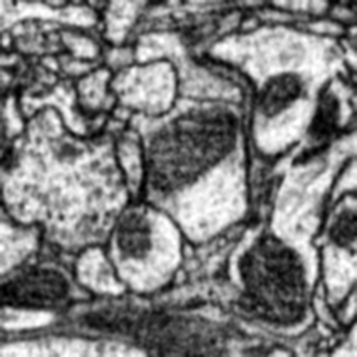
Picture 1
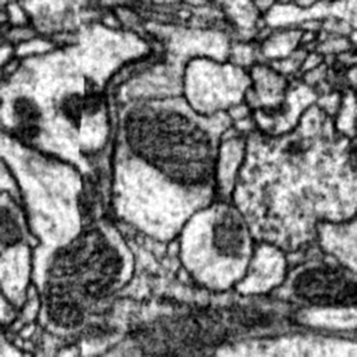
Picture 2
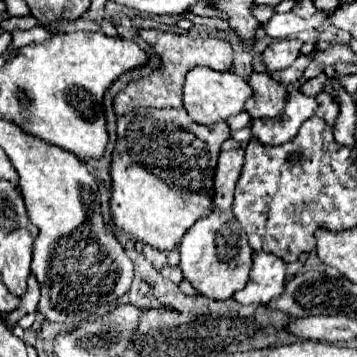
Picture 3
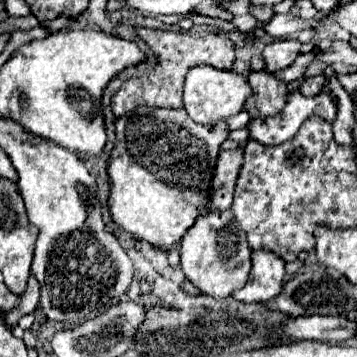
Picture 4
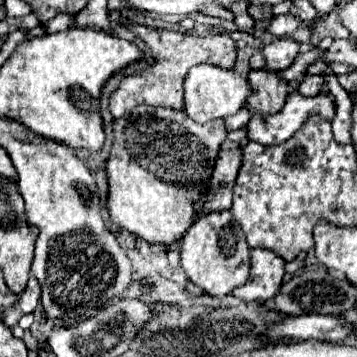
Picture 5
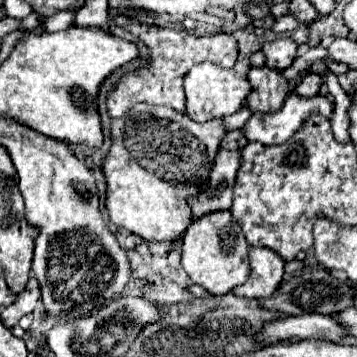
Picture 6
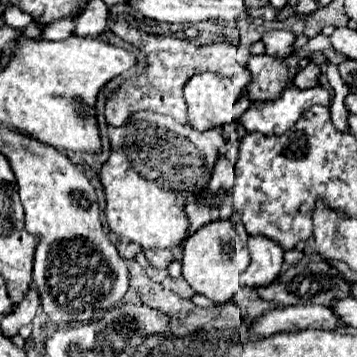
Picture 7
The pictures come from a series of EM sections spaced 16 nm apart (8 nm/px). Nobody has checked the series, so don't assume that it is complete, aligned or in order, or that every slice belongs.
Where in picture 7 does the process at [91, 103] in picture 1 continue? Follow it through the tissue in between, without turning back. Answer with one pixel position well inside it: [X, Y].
[270, 75]

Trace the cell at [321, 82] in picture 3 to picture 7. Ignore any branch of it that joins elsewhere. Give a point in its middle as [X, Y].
[307, 78]

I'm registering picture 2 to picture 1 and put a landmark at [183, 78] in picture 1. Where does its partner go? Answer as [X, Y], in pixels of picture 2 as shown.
[178, 78]

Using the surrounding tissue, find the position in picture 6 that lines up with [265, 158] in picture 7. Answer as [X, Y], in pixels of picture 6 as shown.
[265, 168]

